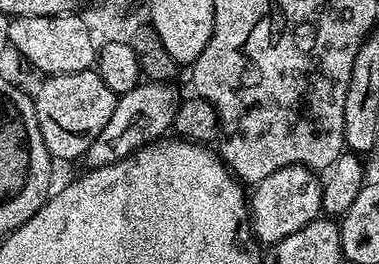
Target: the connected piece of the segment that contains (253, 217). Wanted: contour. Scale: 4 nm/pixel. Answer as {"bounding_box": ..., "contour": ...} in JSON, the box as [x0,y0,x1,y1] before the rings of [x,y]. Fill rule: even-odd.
{"bounding_box":[249,165,322,246],"contour":[[[288,165],[279,167],[275,175],[267,175],[257,185],[252,186],[249,202],[249,224],[253,236],[262,246],[278,245],[287,235],[295,235],[307,223],[318,220],[322,216],[321,208],[322,178],[306,165]]]}

